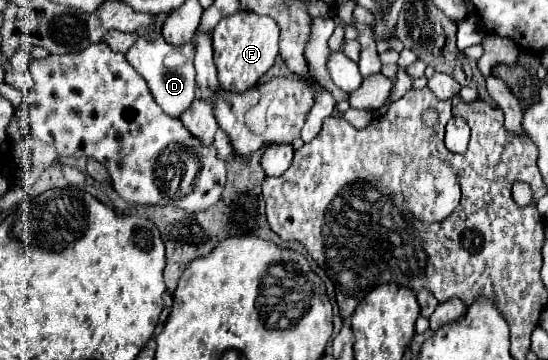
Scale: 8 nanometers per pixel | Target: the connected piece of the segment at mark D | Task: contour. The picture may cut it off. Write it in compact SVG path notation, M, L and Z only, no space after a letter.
M149 32L145 36L139 36L139 40L135 40L135 44L125 54L127 62L133 64L139 76L143 76L143 80L147 82L159 108L173 118L179 118L195 98L197 82L195 82L195 68L193 68L193 46L195 42L173 48L165 42L165 38L159 32Z

